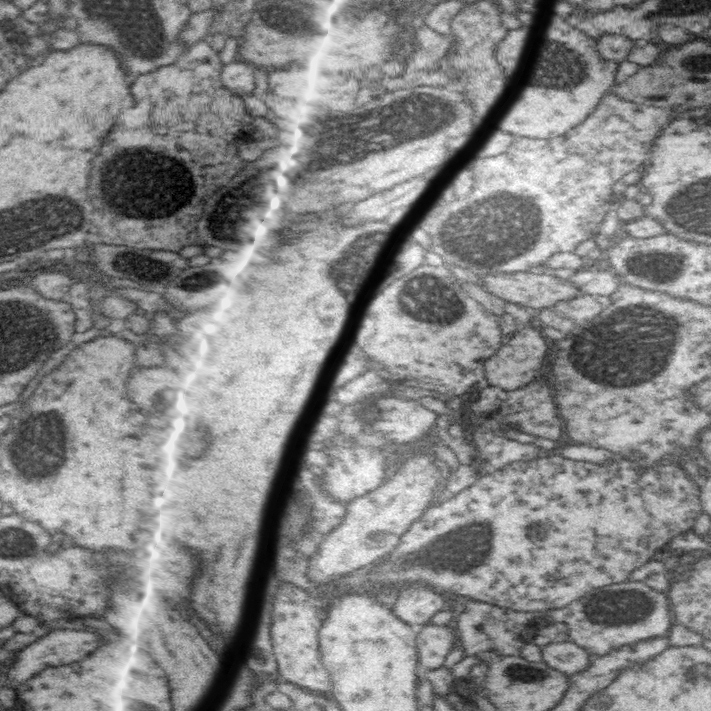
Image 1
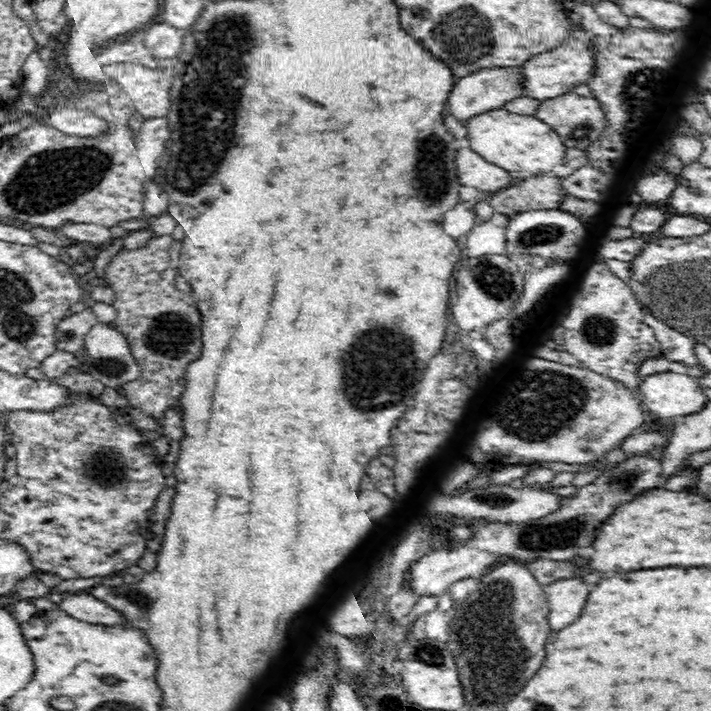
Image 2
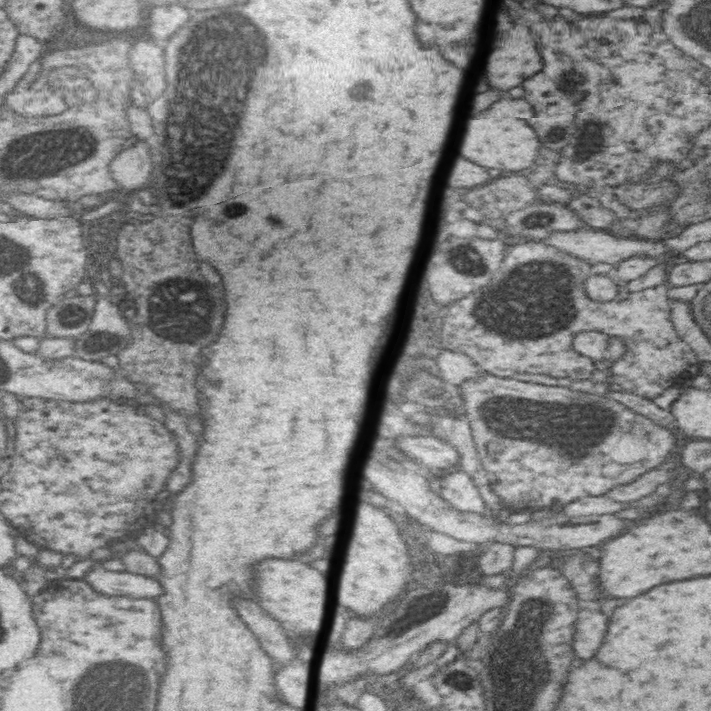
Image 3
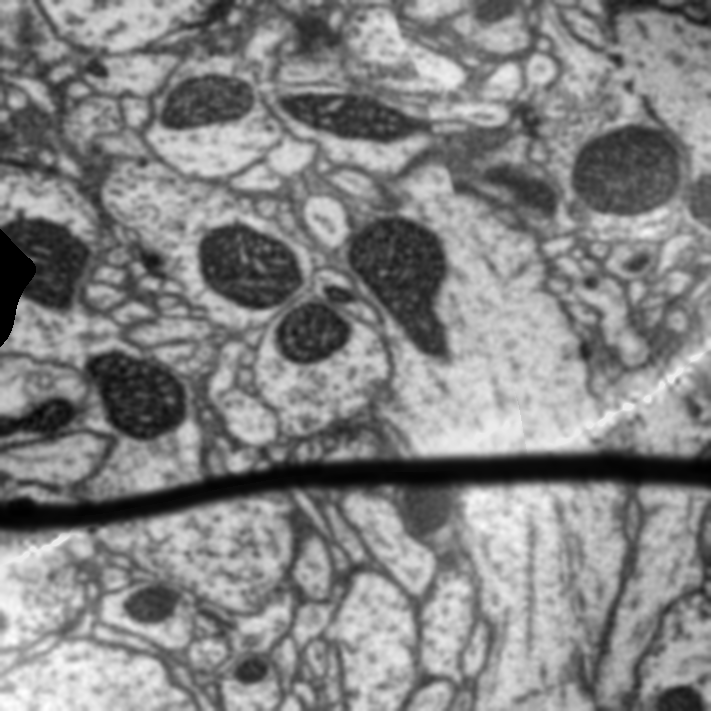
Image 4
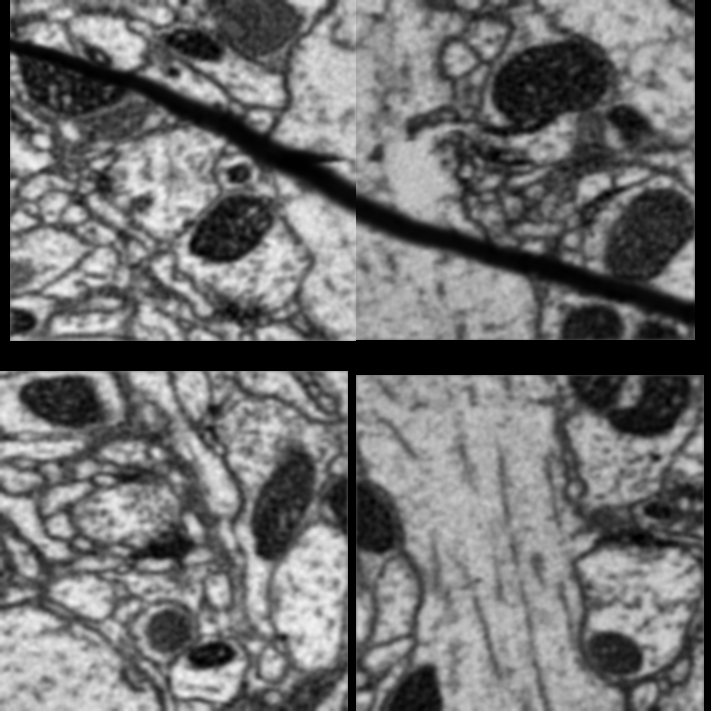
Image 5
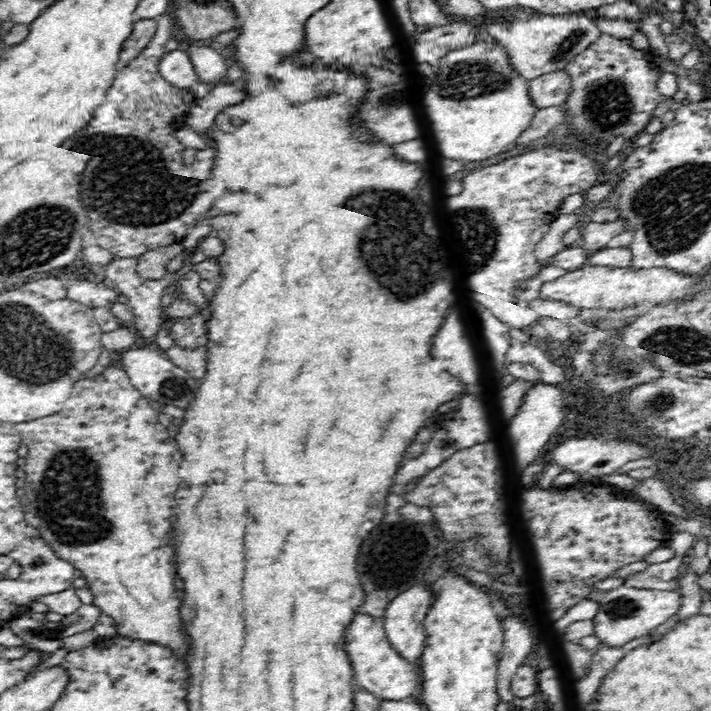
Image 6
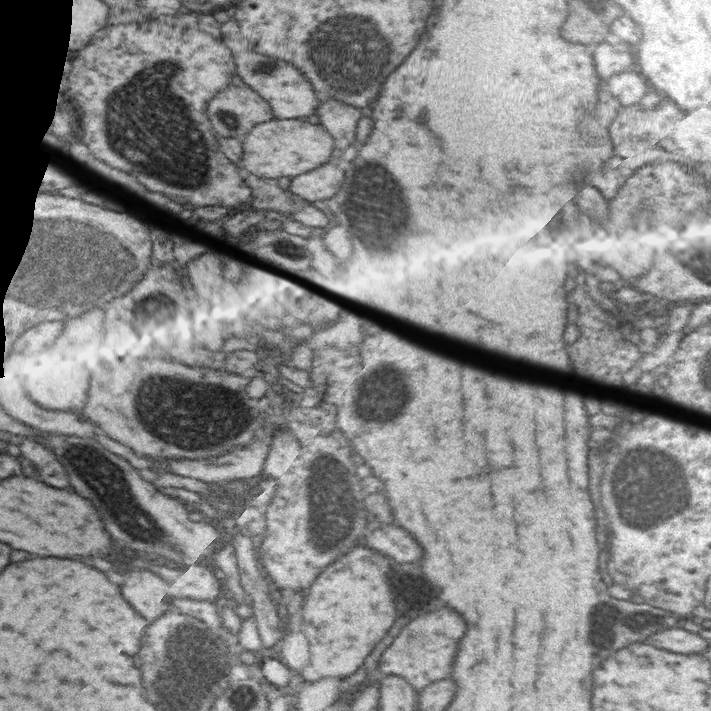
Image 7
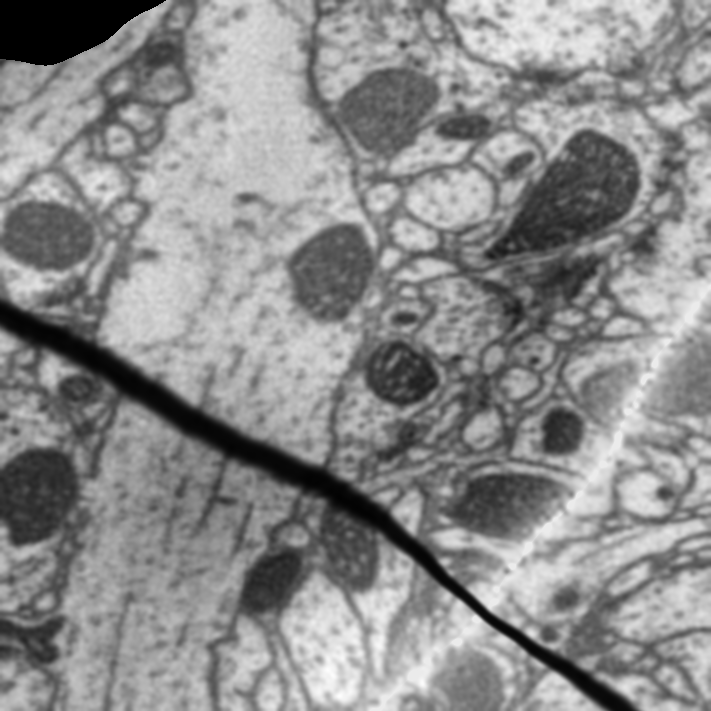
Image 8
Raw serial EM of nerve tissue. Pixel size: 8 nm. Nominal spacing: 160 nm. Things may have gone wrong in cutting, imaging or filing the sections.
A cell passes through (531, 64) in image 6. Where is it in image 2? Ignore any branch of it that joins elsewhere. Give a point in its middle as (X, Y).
(575, 117)

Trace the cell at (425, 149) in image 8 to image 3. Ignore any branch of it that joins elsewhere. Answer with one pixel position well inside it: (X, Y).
(517, 58)

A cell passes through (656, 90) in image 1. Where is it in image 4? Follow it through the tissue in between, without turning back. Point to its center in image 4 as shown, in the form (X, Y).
(128, 144)

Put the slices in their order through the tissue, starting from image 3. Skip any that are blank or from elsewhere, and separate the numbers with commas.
3, 2, 7, 8, 5, 6, 4, 1

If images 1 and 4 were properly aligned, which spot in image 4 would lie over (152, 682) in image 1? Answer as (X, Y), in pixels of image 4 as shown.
(654, 669)

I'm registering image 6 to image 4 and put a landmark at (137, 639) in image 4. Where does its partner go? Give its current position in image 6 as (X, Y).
(653, 638)

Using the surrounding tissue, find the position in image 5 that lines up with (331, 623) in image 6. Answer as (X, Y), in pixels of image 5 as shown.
(424, 566)

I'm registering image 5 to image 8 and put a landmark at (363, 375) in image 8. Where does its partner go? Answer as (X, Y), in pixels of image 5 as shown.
(261, 219)

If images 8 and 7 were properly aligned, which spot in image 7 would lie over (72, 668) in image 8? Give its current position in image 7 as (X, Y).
(578, 655)

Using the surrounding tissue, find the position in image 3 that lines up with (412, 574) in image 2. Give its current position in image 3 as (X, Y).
(453, 604)

